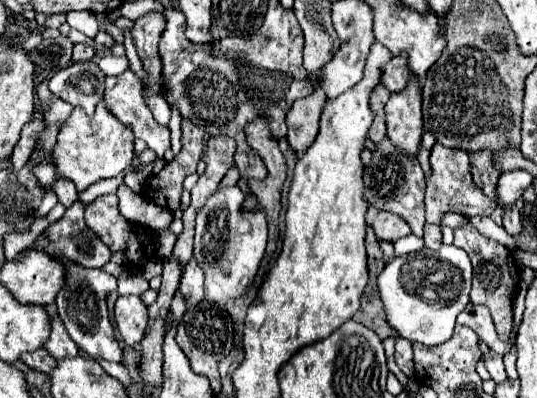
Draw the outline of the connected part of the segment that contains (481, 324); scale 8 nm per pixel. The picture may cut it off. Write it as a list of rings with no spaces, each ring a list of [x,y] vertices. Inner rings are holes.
[[[468,305],[460,315],[458,315],[458,323],[470,327],[472,331],[478,333],[478,337],[482,337],[488,347],[496,353],[506,353],[510,349],[510,341],[498,341],[498,335],[496,335],[496,329],[494,329],[494,323],[490,319],[490,313],[488,313],[488,307],[486,305]]]

